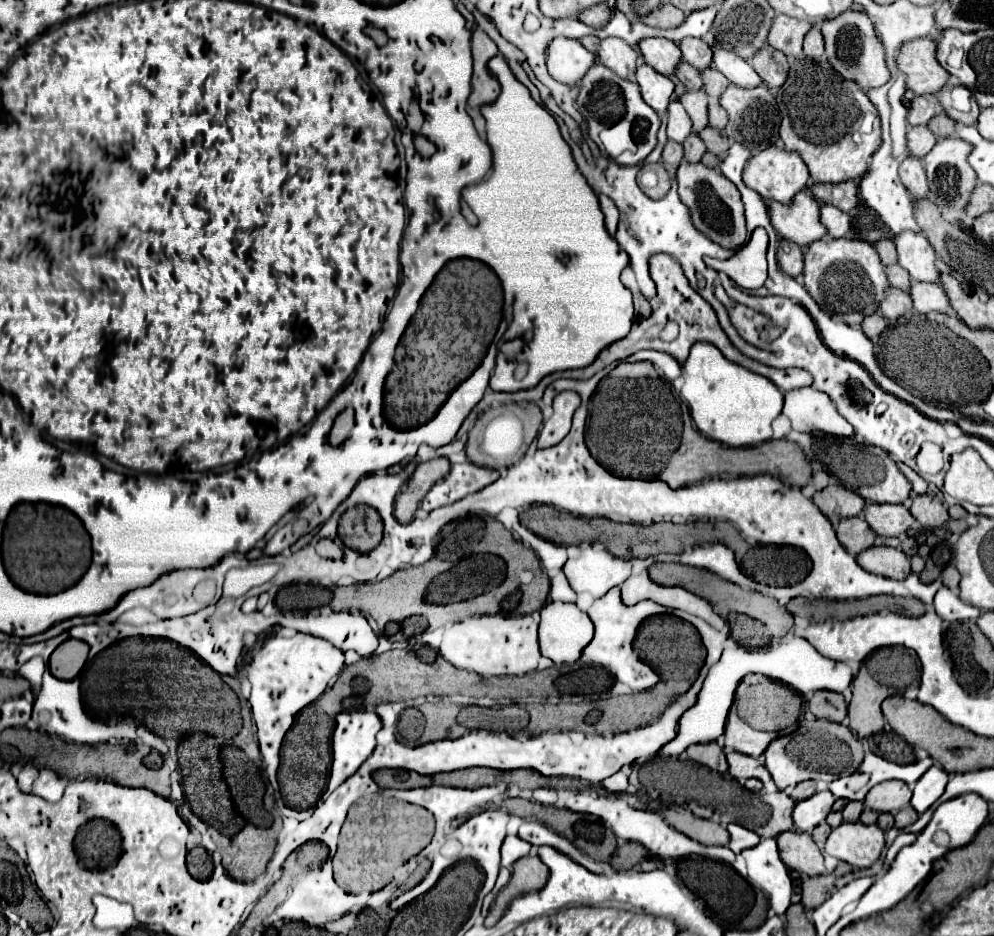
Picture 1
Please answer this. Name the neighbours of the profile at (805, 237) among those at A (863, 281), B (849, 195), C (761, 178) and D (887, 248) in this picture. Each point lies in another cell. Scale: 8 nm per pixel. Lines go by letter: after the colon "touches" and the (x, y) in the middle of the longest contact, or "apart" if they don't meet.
A: touches (814, 241)
B: touches (814, 196)
C: touches (791, 202)
D: apart

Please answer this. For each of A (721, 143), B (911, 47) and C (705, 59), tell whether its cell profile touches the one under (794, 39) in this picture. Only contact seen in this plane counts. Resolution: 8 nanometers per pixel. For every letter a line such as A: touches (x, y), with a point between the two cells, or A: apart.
A: apart
B: apart
C: apart

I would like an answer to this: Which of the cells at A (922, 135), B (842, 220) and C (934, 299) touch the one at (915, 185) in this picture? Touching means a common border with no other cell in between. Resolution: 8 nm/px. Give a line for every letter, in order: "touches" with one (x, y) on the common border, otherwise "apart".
A: touches (914, 155)
B: apart
C: apart

